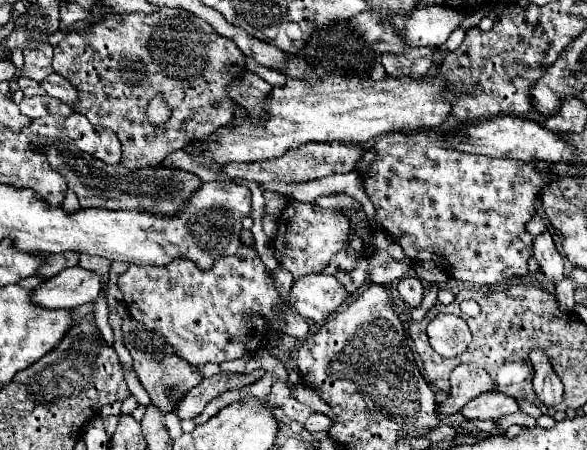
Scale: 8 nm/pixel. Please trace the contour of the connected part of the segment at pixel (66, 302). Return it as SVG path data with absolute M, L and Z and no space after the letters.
M75 265L35 287L31 291L31 301L47 309L75 309L83 303L95 301L99 291L99 275Z

